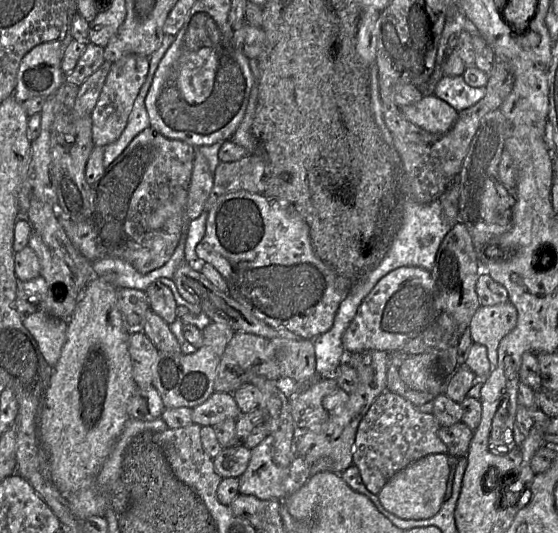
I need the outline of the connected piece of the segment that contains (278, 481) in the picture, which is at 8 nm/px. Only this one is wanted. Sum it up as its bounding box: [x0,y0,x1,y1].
[239,435,310,501]

